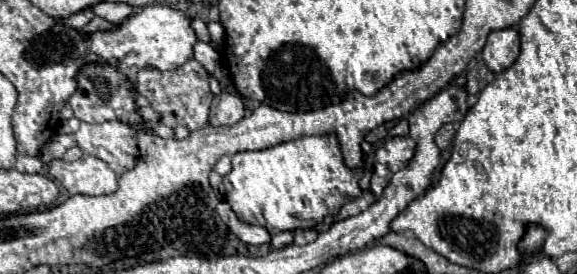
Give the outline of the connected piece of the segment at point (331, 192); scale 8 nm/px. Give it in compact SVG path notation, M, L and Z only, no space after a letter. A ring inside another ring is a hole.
M313 135L313 137L299 137L293 141L285 141L281 145L261 149L261 151L241 151L231 157L231 171L223 177L225 185L225 201L231 205L235 215L251 225L265 227L271 235L281 231L295 231L295 229L311 229L327 215L337 215L339 209L361 195L359 179L363 175L361 167L347 167L341 155L341 145L337 135Z

